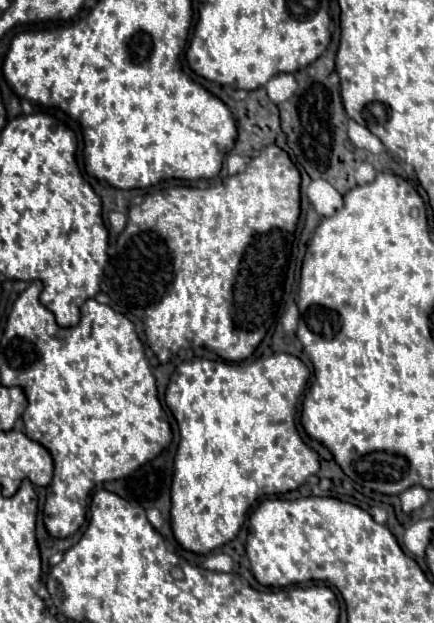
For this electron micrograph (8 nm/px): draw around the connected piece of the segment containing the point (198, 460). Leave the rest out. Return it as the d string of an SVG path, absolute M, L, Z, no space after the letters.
M276 353L256 361L226 363L194 357L182 363L170 377L166 405L180 427L180 445L174 457L170 521L178 543L198 555L206 555L232 541L248 509L266 495L278 495L300 487L312 473L318 473L318 453L310 449L296 429L296 403L310 371L294 355Z

